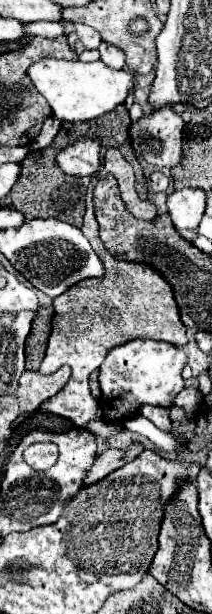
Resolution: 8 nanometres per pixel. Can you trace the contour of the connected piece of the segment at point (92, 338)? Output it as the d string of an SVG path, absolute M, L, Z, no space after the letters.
M92 177L88 185L85 197L86 212L80 229L88 237L88 241L90 241L92 249L96 251L96 255L100 257L100 261L104 263L104 277L84 279L78 285L72 285L58 299L54 299L52 333L50 333L50 339L48 339L46 357L44 357L42 365L40 365L40 373L56 371L62 365L72 367L72 375L70 375L70 381L66 383L66 387L62 391L58 391L58 395L54 395L50 401L46 401L46 405L42 405L42 409L38 409L38 411L48 411L48 413L54 413L54 415L66 417L76 427L84 427L88 421L100 419L102 409L98 409L98 401L90 395L88 377L90 377L92 371L96 371L102 365L108 349L112 349L116 345L122 345L122 343L126 343L130 339L162 339L162 341L168 341L172 345L186 345L188 343L186 329L184 329L184 325L180 321L178 305L174 301L170 285L166 285L166 281L162 281L162 277L158 277L158 273L154 269L144 267L144 265L132 265L132 263L126 263L126 261L118 261L104 249L104 245L102 245L102 241L98 237L98 222L96 221L93 206L93 189L98 180L98 177Z

